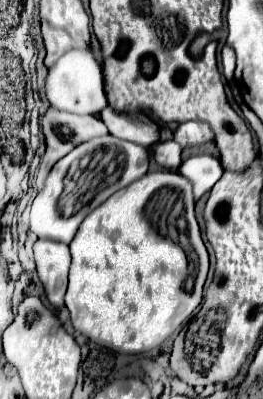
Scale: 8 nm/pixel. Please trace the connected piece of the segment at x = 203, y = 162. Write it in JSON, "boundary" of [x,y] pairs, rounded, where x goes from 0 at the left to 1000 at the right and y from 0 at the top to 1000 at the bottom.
{"boundary":[[[741,388],[703,398],[681,424],[673,424],[703,449],[719,449],[734,459],[734,489],[741,504],[757,504],[757,494],[795,479],[833,444],[848,439],[848,419],[837,401],[802,393],[802,388]]]}

